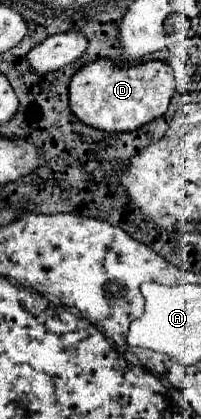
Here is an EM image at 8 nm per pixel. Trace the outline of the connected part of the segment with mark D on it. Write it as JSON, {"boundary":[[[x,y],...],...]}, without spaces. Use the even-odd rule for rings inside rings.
{"boundary":[[[97,59],[81,67],[69,83],[69,105],[73,115],[99,131],[135,131],[167,113],[175,93],[171,67],[163,61],[147,61],[135,67],[117,67],[109,59]]]}

